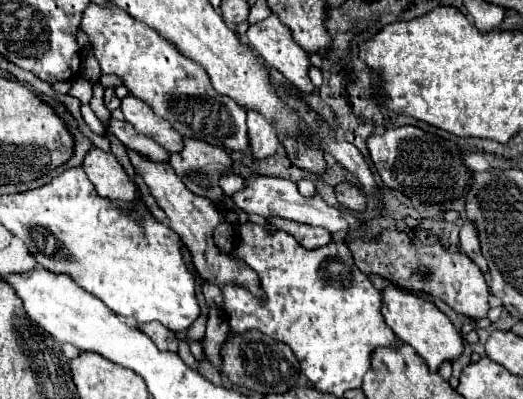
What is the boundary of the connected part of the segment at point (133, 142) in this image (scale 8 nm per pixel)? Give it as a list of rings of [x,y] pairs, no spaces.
[[[110,118],[110,126],[108,126],[116,136],[118,140],[128,148],[128,150],[134,150],[138,152],[140,156],[148,156],[150,160],[154,162],[168,162],[170,154],[166,152],[166,148],[162,148],[160,144],[156,144],[154,140],[138,134],[130,122],[120,122],[120,120],[114,120]]]

